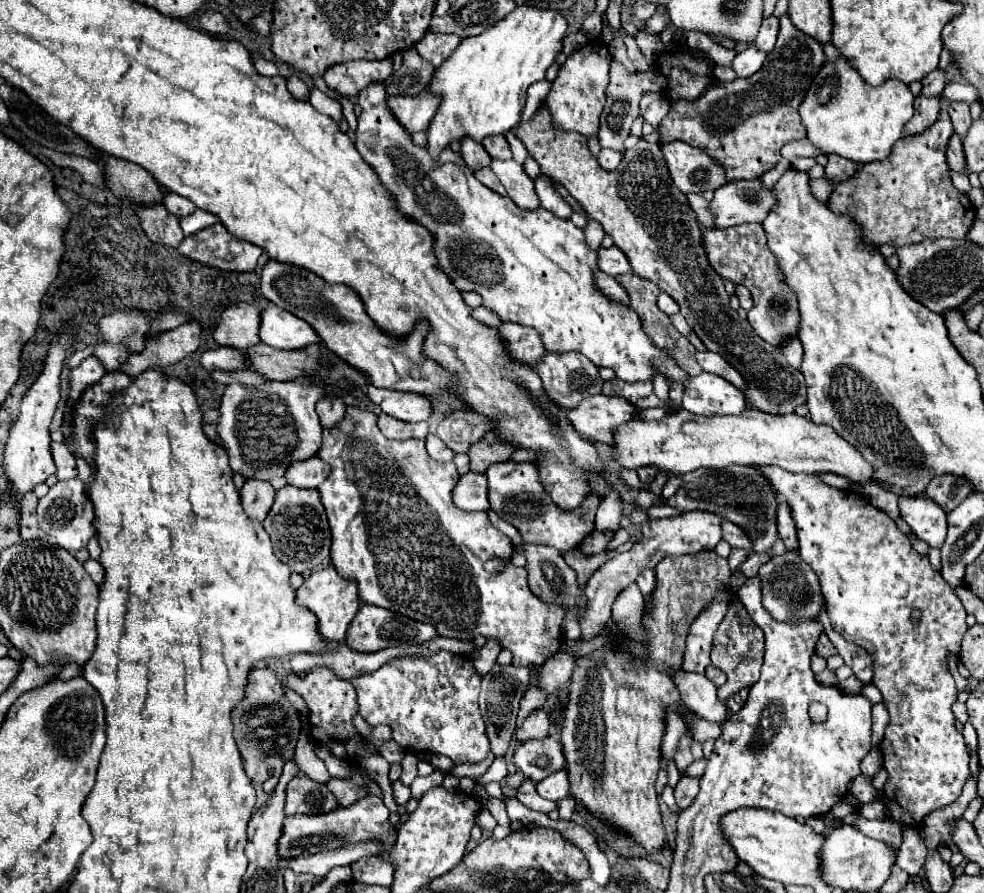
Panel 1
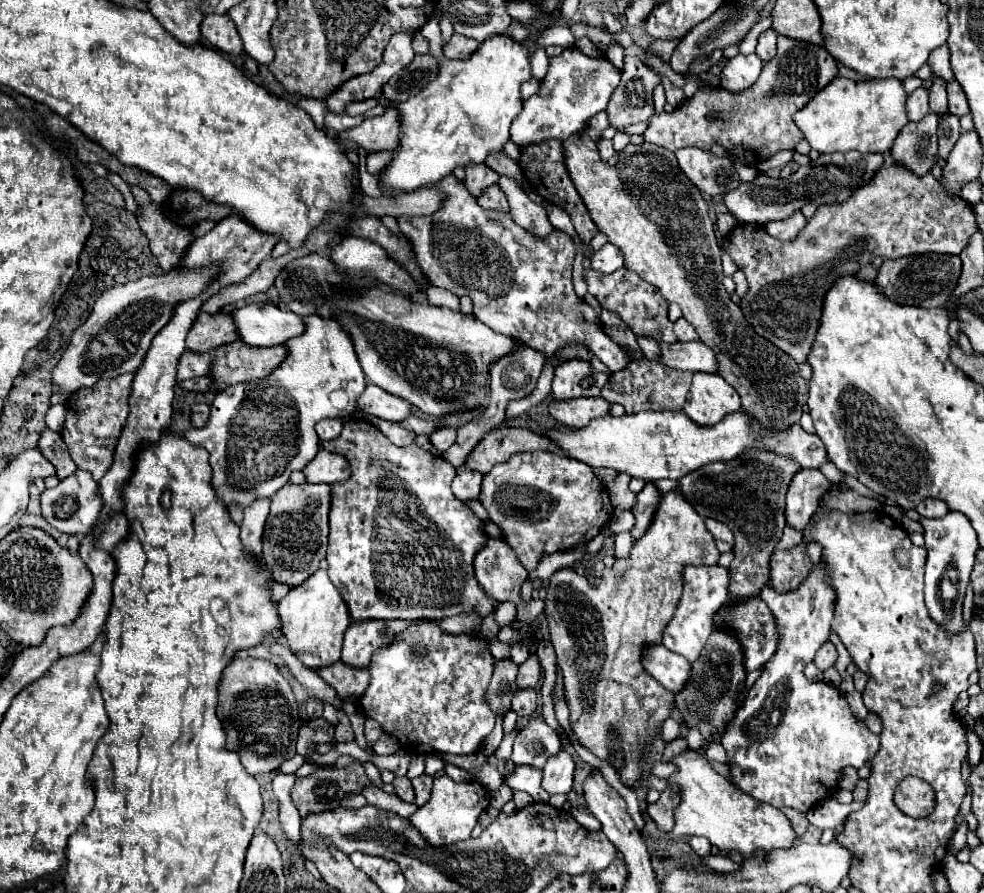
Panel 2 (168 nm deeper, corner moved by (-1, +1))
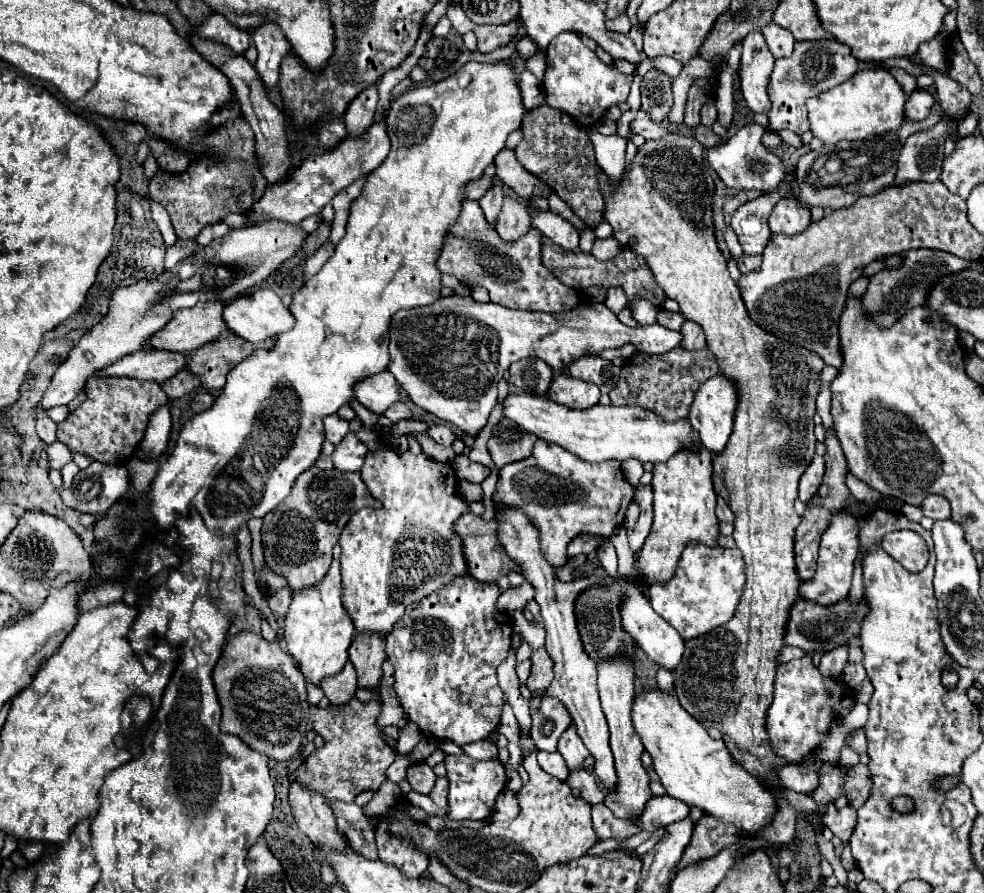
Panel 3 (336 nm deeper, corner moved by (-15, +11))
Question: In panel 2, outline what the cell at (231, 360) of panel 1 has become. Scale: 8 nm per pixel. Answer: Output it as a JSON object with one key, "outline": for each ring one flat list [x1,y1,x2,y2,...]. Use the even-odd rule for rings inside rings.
{"outline":[[186,350,178,360,178,380,206,376,210,372,210,354]]}

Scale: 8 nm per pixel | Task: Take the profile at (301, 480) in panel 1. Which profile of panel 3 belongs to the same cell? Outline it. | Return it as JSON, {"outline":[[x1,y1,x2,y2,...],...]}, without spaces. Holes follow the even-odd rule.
{"outline":[[348,432,342,438,342,442,336,446,336,450,332,454,332,460,334,460,334,466,338,470,358,472,364,464,366,454,368,454,368,448,358,440,358,436,354,432]]}

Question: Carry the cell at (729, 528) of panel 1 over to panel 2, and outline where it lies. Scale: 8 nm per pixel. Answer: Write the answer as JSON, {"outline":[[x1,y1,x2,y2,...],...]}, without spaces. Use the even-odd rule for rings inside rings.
{"outline":[[708,518,708,520,706,520,706,528,712,532,712,536,714,536,716,540,724,540,724,542,728,542,728,544,734,546,734,534,732,534,732,530,730,530,726,524]]}

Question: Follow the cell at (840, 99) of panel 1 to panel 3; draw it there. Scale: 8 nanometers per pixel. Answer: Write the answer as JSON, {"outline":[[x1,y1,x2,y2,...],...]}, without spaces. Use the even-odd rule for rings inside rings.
{"outline":[[860,70,850,80,822,92,806,102,810,132,826,144,840,140,864,140,888,130,896,130,904,122,906,94,894,76,886,70]]}

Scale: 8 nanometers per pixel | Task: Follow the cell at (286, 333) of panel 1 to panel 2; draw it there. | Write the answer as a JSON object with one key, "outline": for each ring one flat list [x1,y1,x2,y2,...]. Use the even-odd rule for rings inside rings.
{"outline":[[248,304,234,310,232,316,238,324,240,340,252,346,286,344,288,340,300,336,306,330,300,316,294,316,294,312,274,304]]}

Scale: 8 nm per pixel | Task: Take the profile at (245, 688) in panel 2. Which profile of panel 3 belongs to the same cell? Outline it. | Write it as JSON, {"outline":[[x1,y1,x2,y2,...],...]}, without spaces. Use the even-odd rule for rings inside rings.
{"outline":[[246,630,230,634,228,648,220,654,212,680,222,706,220,730,238,736,252,750,276,762,286,762,298,754,312,720,312,710,306,702,302,672,278,642,268,642,260,634]]}

